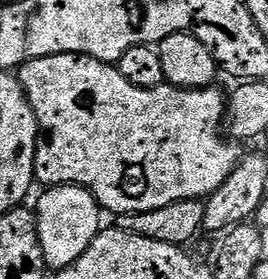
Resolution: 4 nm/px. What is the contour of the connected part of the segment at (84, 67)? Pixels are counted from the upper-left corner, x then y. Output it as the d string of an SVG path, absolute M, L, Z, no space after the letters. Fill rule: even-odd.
M74 54L43 56L37 60L31 60L20 65L18 75L28 101L32 109L36 111L36 121L40 124L40 138L36 141L35 179L39 183L41 180L41 185L44 186L76 184L79 188L91 192L92 197L100 203L105 213L117 212L117 217L123 218L133 216L136 212L158 210L162 206L170 206L179 200L204 200L212 196L214 190L218 190L218 186L222 186L222 182L226 182L226 178L230 178L232 171L240 165L241 145L226 135L226 96L225 93L223 95L219 92L219 87L174 88L167 82L158 85L157 88L134 86L134 82L126 82L126 78L122 78L116 64L107 64L89 56L75 56Z

